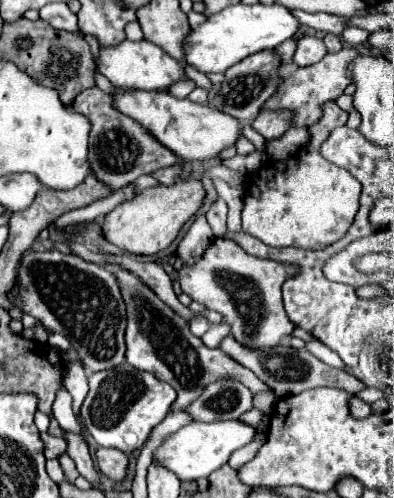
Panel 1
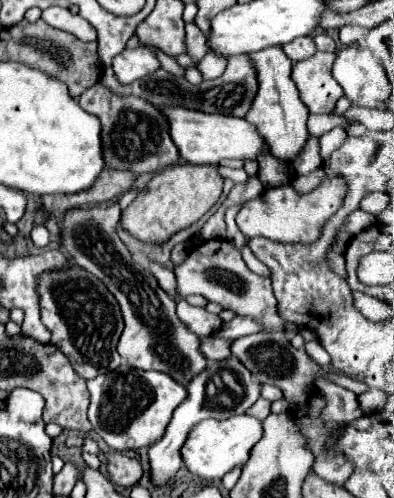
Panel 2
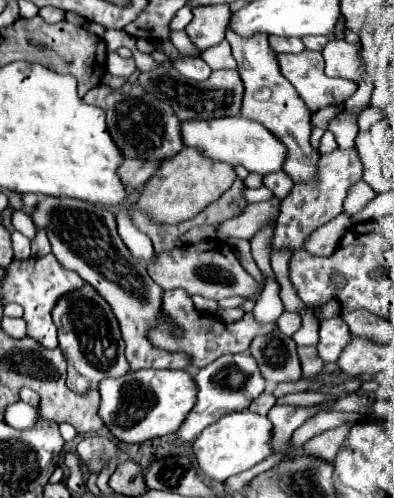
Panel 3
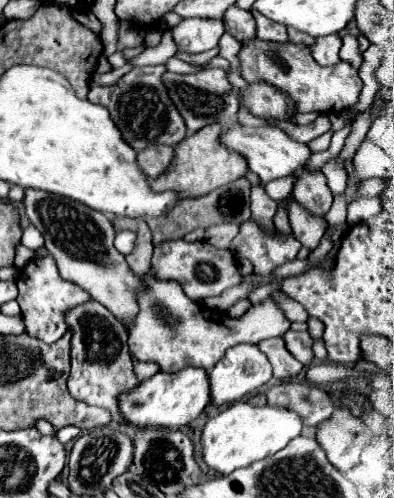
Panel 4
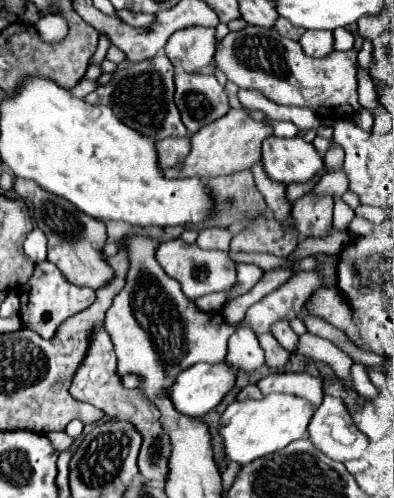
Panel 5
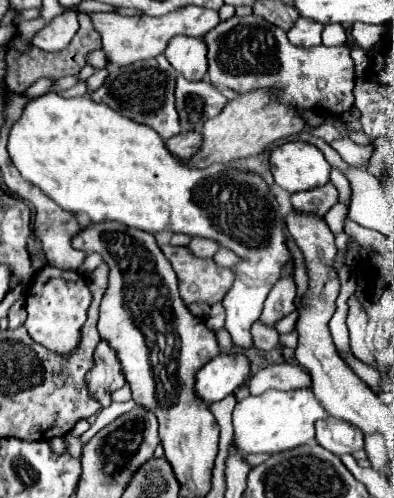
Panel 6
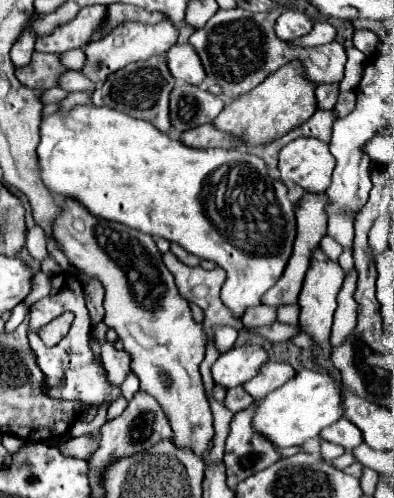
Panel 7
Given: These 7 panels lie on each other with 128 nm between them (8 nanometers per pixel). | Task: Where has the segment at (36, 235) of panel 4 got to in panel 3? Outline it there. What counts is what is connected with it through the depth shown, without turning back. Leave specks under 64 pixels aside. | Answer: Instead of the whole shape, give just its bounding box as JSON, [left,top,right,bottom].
[12,210,36,240]

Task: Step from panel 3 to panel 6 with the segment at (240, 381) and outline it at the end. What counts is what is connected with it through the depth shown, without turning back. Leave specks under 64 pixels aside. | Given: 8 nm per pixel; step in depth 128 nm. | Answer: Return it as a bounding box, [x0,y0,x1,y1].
[8,94,292,348]

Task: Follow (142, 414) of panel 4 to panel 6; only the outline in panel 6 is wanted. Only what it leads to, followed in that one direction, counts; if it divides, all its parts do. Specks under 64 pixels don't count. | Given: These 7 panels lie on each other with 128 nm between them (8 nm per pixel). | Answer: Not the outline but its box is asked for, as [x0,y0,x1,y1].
[196,354,250,404]

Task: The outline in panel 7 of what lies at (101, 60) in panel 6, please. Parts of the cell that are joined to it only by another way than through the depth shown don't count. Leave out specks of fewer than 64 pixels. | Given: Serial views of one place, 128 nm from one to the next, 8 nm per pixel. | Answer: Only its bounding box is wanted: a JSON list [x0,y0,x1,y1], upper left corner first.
[60,50,84,70]

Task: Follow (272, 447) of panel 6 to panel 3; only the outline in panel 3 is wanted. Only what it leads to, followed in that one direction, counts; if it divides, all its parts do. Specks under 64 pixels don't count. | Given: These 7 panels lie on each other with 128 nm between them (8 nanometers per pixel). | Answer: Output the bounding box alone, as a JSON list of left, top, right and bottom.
[194,410,272,482]

